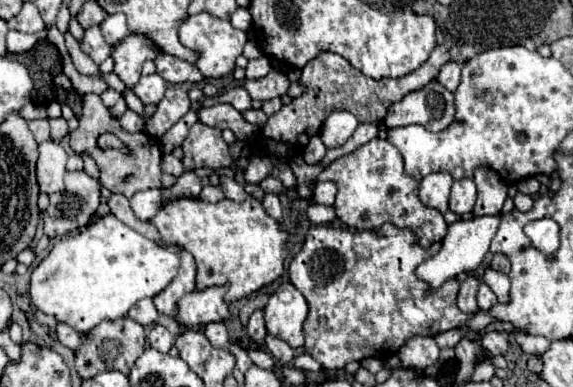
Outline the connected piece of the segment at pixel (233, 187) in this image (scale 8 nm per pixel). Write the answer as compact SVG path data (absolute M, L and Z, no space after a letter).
M221 176L221 190L229 200L235 200L235 202L243 202L249 196L241 184L237 184L233 178L225 178L225 176Z

